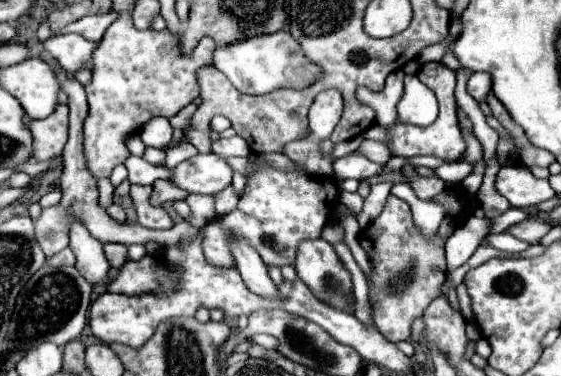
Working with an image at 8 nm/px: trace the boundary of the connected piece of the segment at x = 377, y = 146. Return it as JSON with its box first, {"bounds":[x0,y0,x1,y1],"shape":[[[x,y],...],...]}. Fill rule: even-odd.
{"bounds":[358,140,392,164],"shape":[[[370,140],[368,146],[362,146],[362,144],[360,144],[358,152],[364,154],[368,160],[372,160],[372,162],[376,162],[376,164],[382,164],[382,160],[388,160],[388,158],[392,156],[390,150],[388,150],[384,144],[374,142],[374,140]]]}

